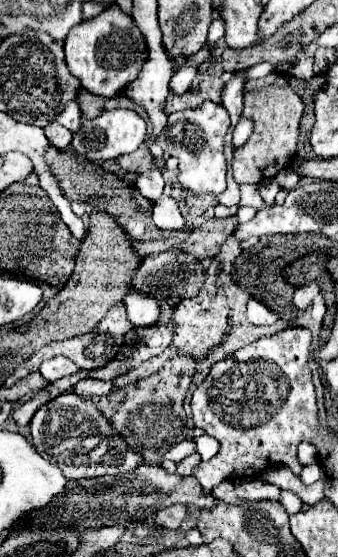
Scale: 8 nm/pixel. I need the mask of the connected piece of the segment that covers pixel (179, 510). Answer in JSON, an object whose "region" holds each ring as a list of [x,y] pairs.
{"region":[[[174,504],[174,506],[168,506],[164,510],[160,510],[156,514],[156,524],[162,526],[162,528],[180,528],[182,520],[186,518],[186,506],[184,504]]]}

